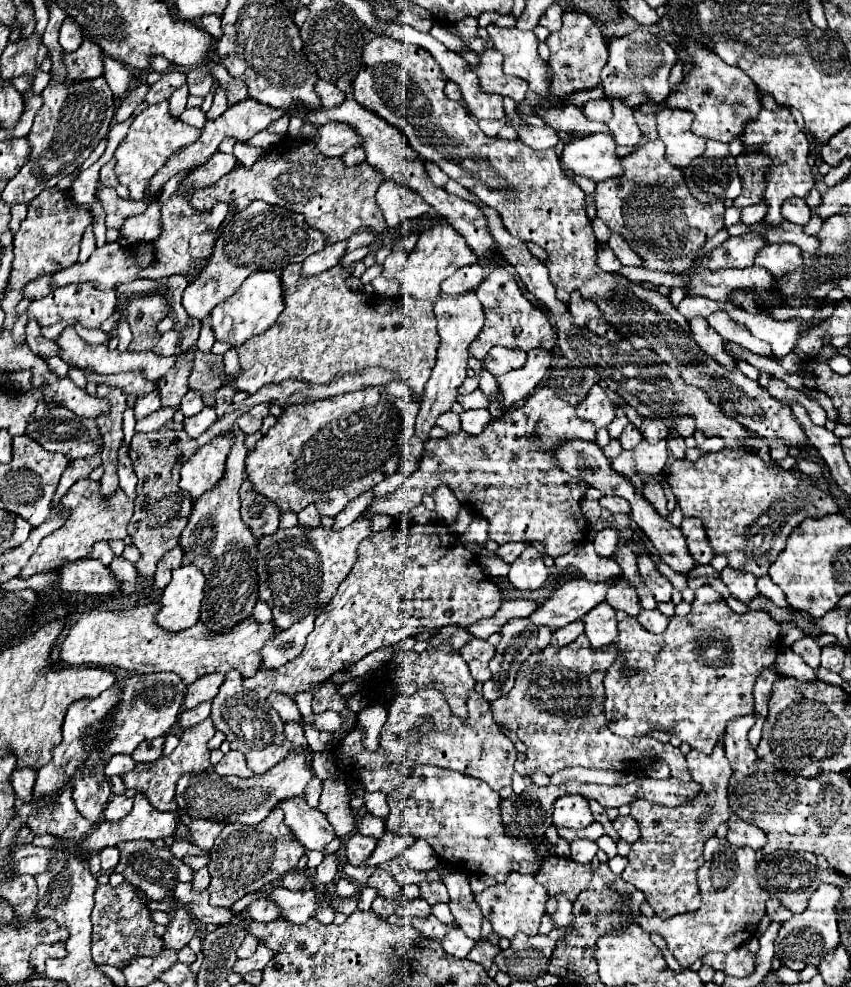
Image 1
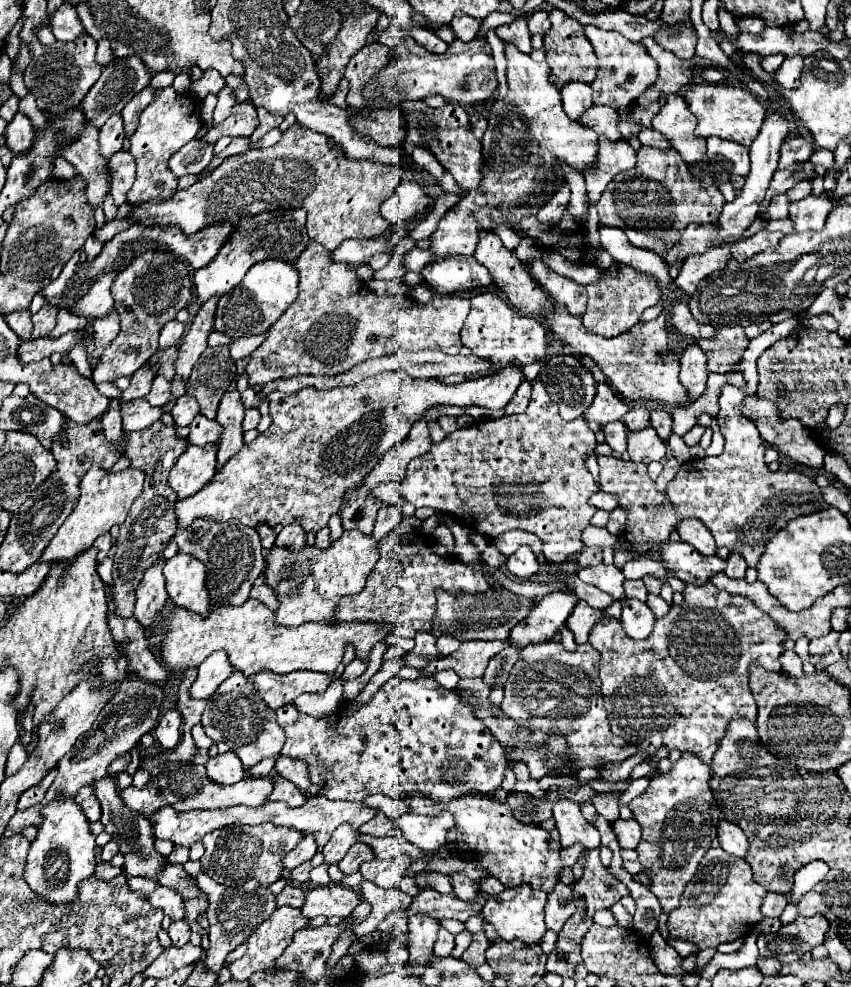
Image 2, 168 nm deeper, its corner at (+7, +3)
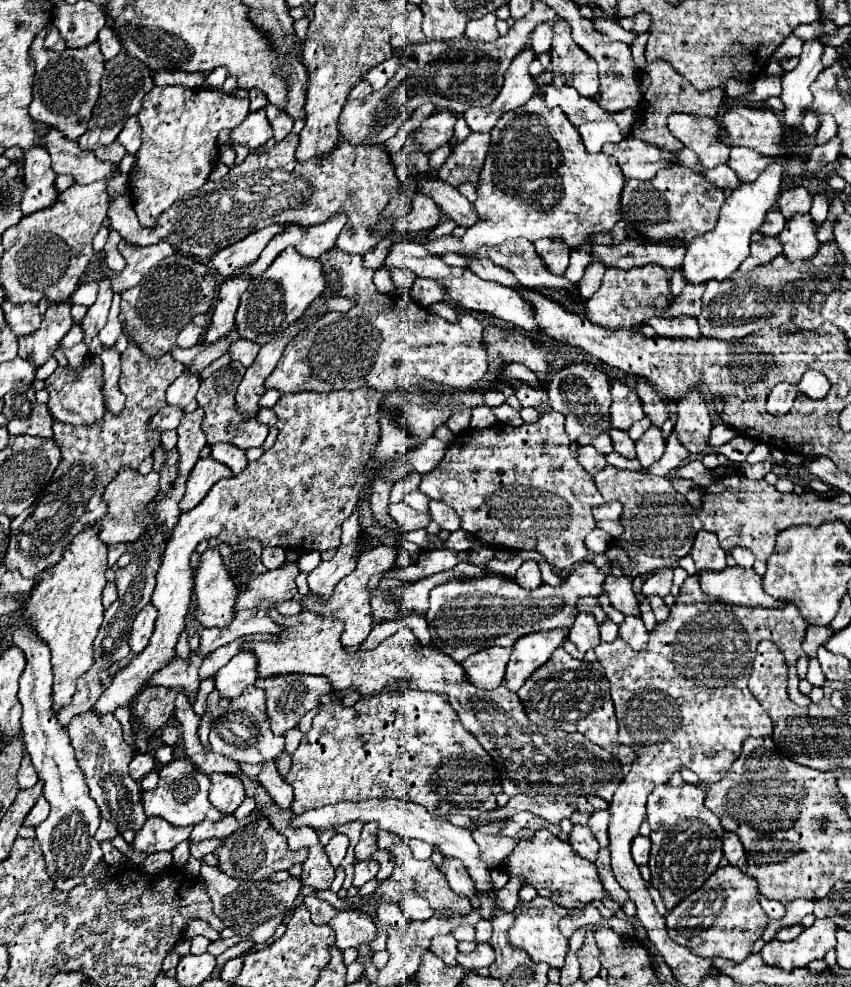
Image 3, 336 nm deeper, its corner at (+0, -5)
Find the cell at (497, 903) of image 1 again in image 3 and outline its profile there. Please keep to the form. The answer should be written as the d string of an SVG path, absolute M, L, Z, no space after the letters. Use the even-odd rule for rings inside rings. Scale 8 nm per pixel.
M536 896L532 902L522 902L516 906L514 910L516 920L514 926L510 928L510 944L514 948L522 948L528 952L528 956L534 962L546 962L550 968L562 968L564 966L564 958L568 954L568 938L564 938L564 934L558 928L558 922L562 916L568 914L566 908L550 902L550 898L542 898Z

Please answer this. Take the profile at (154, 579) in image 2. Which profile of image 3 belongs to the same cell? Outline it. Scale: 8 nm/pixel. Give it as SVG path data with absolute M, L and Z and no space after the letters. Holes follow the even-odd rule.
M148 604L146 608L142 608L134 620L134 626L132 626L132 632L130 632L130 648L132 652L140 654L148 642L150 642L150 636L154 632L154 620L156 620L156 610L152 604Z

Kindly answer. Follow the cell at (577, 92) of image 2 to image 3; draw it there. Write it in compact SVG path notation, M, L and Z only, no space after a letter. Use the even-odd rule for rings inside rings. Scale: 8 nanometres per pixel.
M552 84L546 86L544 90L544 100L548 108L560 106L562 112L568 116L568 120L578 128L582 122L592 122L592 120L608 120L610 114L596 104L590 98L580 96L576 90L570 90L570 86L564 88L554 88Z

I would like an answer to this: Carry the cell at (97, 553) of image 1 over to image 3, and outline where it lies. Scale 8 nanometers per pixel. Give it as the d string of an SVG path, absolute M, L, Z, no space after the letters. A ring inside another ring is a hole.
M115 544L115 545L109 545L108 546L108 566L112 567L115 565L119 558L127 552L127 548L125 547L124 544Z

